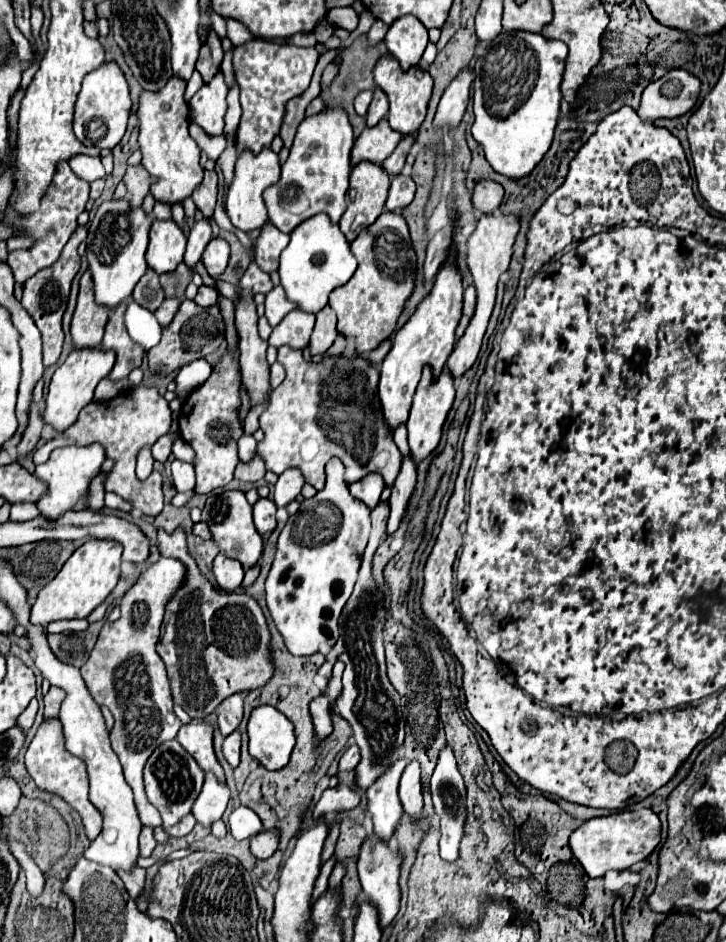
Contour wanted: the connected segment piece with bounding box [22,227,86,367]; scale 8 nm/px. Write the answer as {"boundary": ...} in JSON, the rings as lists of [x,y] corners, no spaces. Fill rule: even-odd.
{"boundary":[[[78,227],[74,231],[74,235],[70,237],[70,241],[66,243],[66,247],[62,249],[60,259],[52,265],[46,267],[42,271],[38,271],[36,275],[32,275],[26,283],[24,283],[24,297],[22,297],[22,307],[28,311],[28,315],[32,317],[32,321],[36,323],[36,327],[42,333],[42,353],[44,353],[44,367],[54,365],[60,357],[62,351],[62,343],[64,343],[64,331],[62,331],[62,315],[66,311],[66,303],[68,303],[68,295],[70,295],[70,285],[74,275],[80,269],[80,255],[78,255],[78,245],[86,239],[86,227]]]}

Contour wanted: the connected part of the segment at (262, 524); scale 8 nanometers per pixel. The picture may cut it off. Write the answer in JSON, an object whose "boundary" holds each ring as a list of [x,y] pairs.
{"boundary":[[[260,499],[254,505],[254,527],[260,535],[268,535],[276,529],[276,505],[270,499]]]}

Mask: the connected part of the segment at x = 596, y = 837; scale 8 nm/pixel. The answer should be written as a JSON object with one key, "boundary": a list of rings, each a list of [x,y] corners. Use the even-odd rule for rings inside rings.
{"boundary":[[[642,809],[638,813],[622,811],[612,813],[608,817],[588,819],[570,835],[570,849],[584,867],[586,875],[592,879],[604,877],[604,873],[610,869],[624,871],[632,867],[636,861],[646,859],[658,843],[660,843],[660,819],[652,809]]]}

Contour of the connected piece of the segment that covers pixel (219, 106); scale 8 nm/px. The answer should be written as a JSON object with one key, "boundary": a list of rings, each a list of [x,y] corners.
{"boundary":[[[218,73],[190,101],[190,119],[196,125],[200,125],[206,135],[222,135],[226,93],[228,93],[228,87],[224,83],[222,73]]]}

